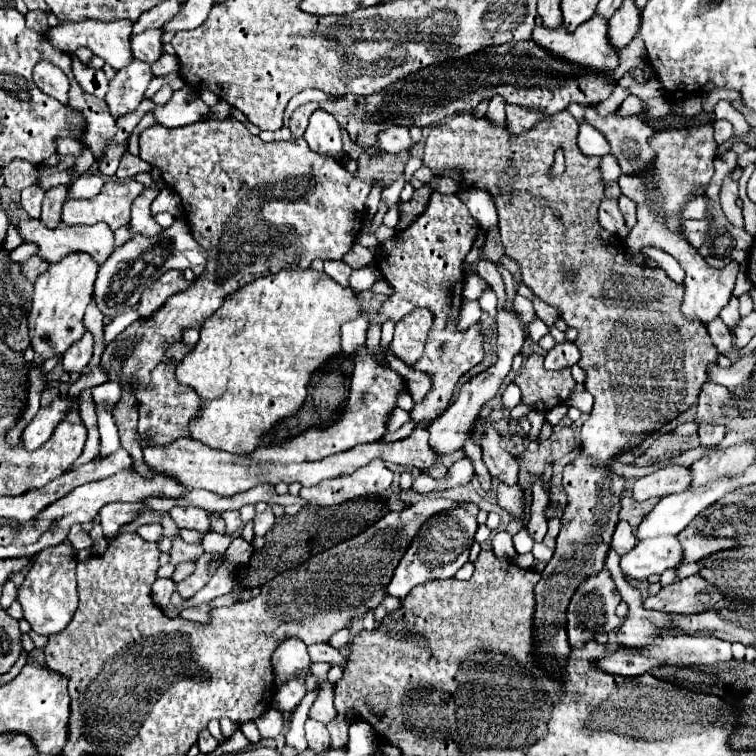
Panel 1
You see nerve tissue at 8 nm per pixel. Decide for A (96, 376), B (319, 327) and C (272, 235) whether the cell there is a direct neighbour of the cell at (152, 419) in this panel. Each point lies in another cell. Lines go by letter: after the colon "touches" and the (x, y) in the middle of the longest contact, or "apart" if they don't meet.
A: apart
B: touches (190, 387)
C: touches (155, 365)

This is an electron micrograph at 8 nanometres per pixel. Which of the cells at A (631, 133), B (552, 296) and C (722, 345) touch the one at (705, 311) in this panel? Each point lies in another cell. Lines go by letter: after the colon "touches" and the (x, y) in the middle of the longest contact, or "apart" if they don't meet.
A: touches (651, 163)
B: touches (681, 311)
C: touches (712, 321)

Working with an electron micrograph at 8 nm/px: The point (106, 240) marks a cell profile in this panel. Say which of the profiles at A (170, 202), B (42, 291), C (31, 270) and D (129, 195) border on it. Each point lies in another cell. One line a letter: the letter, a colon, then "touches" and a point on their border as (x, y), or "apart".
A: apart
B: touches (73, 253)
C: touches (42, 258)
D: touches (89, 224)

